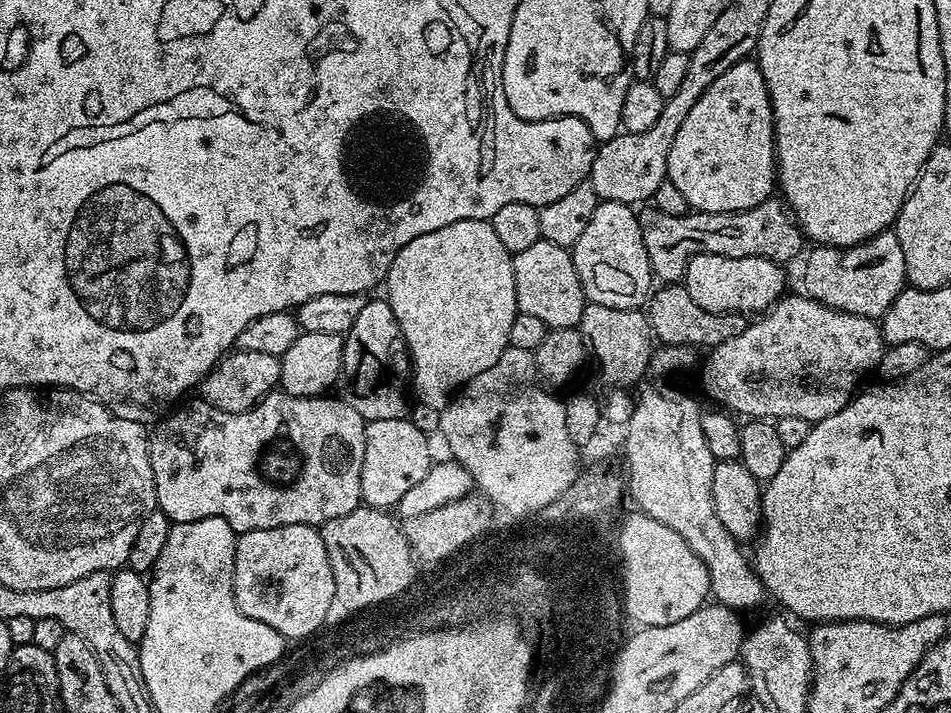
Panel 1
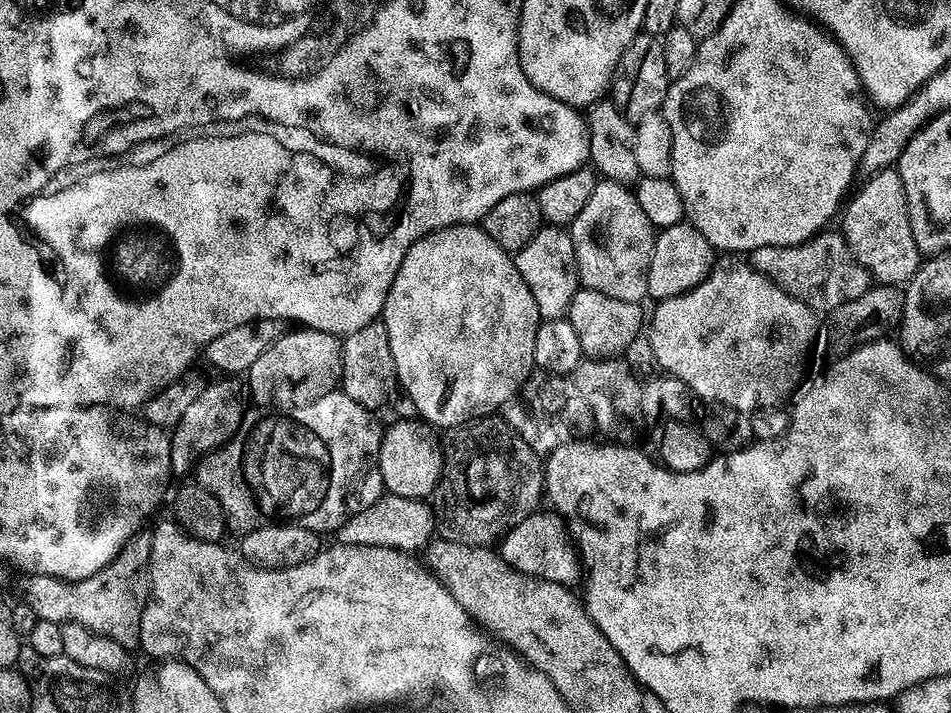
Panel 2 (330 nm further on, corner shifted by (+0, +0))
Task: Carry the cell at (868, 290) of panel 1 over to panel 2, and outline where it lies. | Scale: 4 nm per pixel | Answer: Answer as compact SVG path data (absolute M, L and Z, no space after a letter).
M895 167L871 173L867 178L869 180L860 189L855 189L856 197L854 192L843 209L842 235L848 241L853 258L872 275L873 281L884 286L907 285L920 268L922 254L910 230L906 186L902 186L902 178Z

